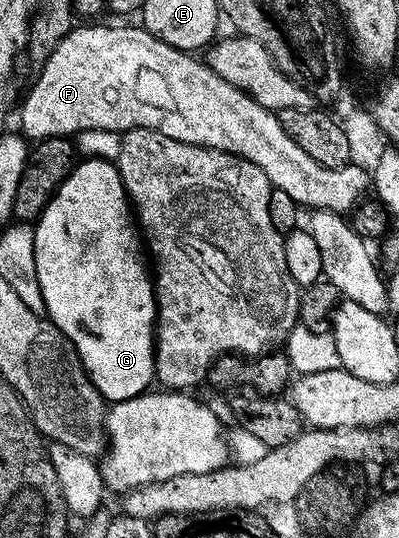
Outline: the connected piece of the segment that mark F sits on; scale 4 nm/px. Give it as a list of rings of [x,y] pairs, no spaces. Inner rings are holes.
[[[87,23],[85,27],[80,25],[74,26],[73,29],[65,36],[61,42],[50,50],[46,61],[40,66],[40,71],[33,87],[30,89],[27,97],[23,101],[19,119],[21,121],[22,134],[31,141],[45,140],[48,137],[72,136],[81,133],[83,130],[111,130],[113,132],[126,133],[133,129],[147,129],[159,131],[161,135],[167,136],[169,139],[175,139],[176,142],[187,143],[191,146],[203,146],[205,149],[222,150],[225,153],[234,154],[237,157],[245,158],[251,163],[255,163],[257,167],[265,175],[272,188],[279,189],[290,195],[291,199],[295,199],[299,207],[310,210],[327,210],[339,214],[352,210],[358,204],[359,199],[364,198],[370,190],[372,184],[372,176],[367,169],[363,169],[350,163],[343,168],[323,167],[315,162],[311,155],[303,148],[299,147],[293,139],[287,135],[286,129],[282,126],[280,116],[274,111],[263,107],[259,103],[255,103],[253,97],[248,93],[243,93],[241,89],[235,88],[233,84],[227,83],[226,80],[216,75],[212,68],[206,62],[197,61],[190,52],[181,49],[175,49],[170,44],[163,43],[162,40],[151,35],[144,29],[144,26],[135,25],[93,25],[97,23]]]

